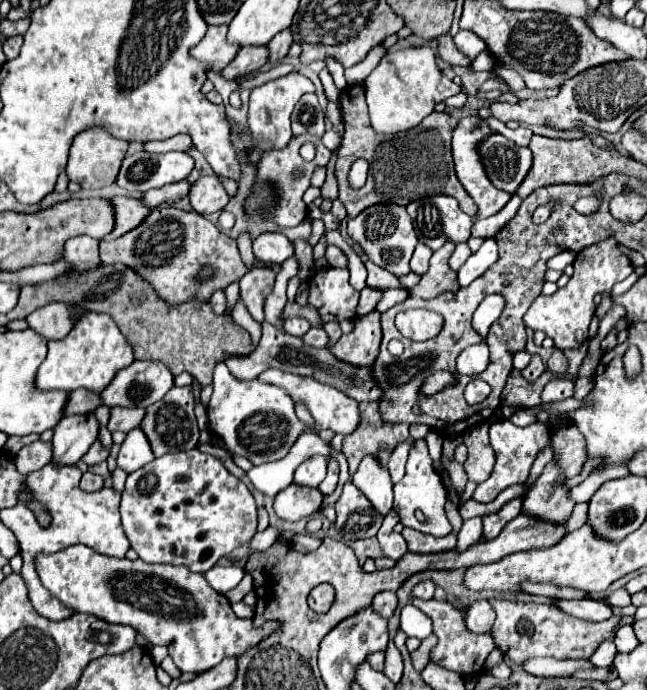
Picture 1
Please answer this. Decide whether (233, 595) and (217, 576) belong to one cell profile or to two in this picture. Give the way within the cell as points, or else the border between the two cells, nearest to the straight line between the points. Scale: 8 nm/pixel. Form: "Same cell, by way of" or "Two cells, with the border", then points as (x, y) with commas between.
Two cells, with the border (226, 595), (226, 592), (229, 592), (230, 590), (232, 590), (232, 588), (235, 588), (242, 581), (242, 578), (244, 578), (245, 573)

